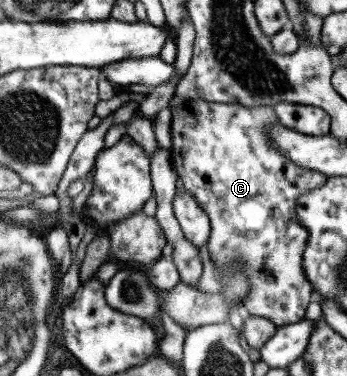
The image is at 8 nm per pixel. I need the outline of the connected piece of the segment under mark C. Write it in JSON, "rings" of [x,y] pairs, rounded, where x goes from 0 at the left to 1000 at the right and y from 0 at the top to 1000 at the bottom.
{"rings":[[[539,266],[510,279],[499,290],[490,311],[493,388],[490,412],[496,420],[499,447],[507,465],[522,479],[530,503],[562,532],[573,551],[591,564],[602,590],[602,630],[597,644],[597,668],[602,670],[602,691],[625,715],[637,715],[643,726],[671,726],[677,715],[695,715],[695,726],[712,742],[718,771],[712,782],[692,798],[695,814],[712,824],[712,835],[723,840],[758,840],[784,851],[784,859],[807,870],[810,864],[844,862],[876,846],[879,816],[896,798],[896,755],[885,750],[879,729],[873,729],[870,681],[885,641],[885,614],[867,606],[867,596],[856,596],[856,574],[850,574],[850,548],[859,521],[879,516],[890,505],[919,500],[928,484],[939,481],[939,468],[919,457],[890,455],[882,447],[850,441],[778,372],[767,346],[793,324],[795,309],[790,293],[778,282],[738,285],[689,285],[686,277],[614,274],[585,266]]]}

